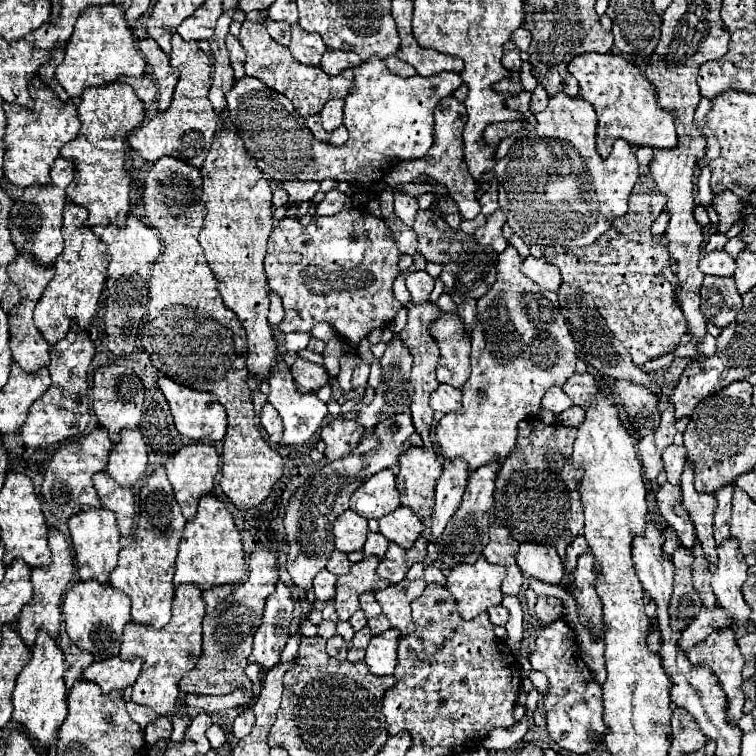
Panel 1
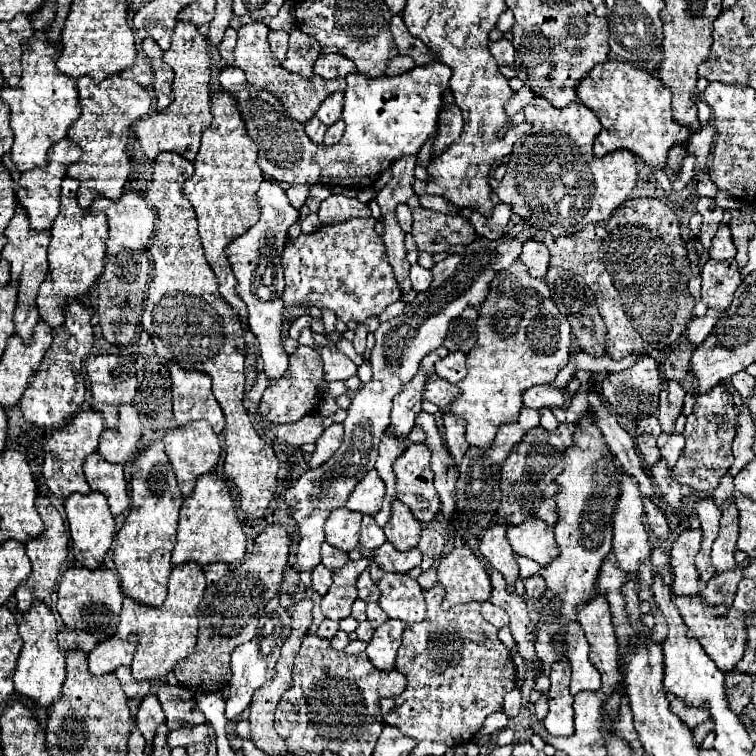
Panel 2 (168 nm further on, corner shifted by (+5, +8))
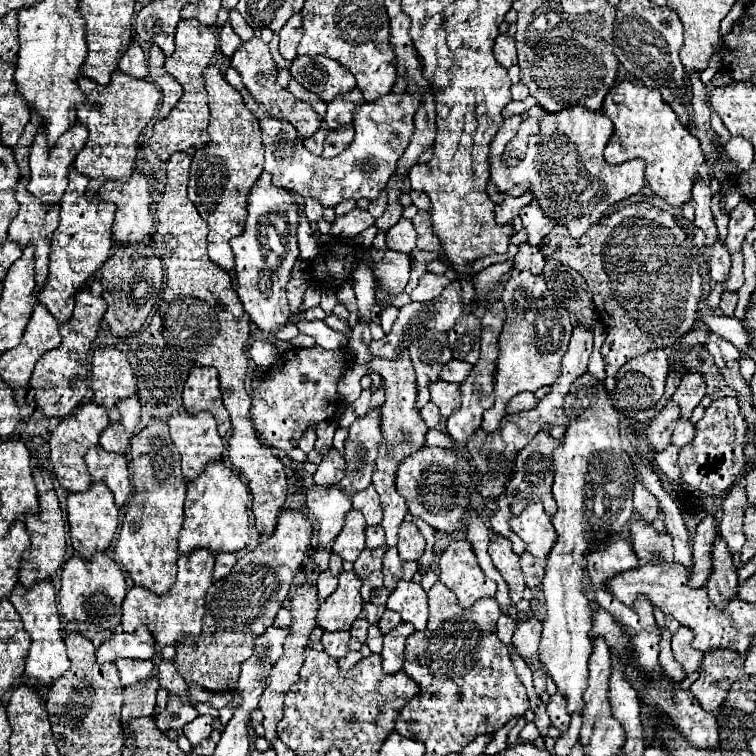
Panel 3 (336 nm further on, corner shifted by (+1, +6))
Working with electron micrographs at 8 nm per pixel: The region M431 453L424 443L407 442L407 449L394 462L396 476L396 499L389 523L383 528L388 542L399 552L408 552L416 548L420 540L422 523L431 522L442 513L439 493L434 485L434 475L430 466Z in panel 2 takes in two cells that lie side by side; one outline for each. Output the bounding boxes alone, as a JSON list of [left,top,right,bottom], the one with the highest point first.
[[394,442,442,522],[383,499,422,552]]

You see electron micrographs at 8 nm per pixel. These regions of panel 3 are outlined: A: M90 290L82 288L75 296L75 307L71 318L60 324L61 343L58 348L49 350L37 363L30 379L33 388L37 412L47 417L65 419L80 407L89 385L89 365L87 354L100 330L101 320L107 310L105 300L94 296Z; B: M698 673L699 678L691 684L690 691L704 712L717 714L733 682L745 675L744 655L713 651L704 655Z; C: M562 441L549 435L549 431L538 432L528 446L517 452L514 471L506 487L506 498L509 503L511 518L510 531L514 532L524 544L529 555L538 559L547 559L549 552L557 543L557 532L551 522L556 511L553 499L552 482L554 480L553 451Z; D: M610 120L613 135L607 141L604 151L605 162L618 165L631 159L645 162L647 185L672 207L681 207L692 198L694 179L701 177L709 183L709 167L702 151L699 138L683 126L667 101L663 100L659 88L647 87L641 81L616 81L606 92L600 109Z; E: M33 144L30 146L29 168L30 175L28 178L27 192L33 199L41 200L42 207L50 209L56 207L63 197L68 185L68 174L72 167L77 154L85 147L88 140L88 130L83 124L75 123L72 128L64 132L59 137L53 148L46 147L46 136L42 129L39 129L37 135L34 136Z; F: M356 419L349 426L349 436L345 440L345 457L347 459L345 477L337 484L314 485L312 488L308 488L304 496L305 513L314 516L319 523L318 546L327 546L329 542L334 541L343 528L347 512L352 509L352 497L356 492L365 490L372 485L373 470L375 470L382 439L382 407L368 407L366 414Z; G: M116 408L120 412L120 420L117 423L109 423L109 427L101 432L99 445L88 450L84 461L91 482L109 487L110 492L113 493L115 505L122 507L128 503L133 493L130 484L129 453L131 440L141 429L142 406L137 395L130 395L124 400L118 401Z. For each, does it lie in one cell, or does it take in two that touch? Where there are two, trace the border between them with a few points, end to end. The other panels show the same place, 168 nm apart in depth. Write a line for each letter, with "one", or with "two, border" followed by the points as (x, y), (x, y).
A: one
B: one
C: two, border (512, 517), (534, 501), (538, 501), (550, 517)
D: one
E: one
F: one
G: two, border (99, 445), (107, 451), (128, 456)

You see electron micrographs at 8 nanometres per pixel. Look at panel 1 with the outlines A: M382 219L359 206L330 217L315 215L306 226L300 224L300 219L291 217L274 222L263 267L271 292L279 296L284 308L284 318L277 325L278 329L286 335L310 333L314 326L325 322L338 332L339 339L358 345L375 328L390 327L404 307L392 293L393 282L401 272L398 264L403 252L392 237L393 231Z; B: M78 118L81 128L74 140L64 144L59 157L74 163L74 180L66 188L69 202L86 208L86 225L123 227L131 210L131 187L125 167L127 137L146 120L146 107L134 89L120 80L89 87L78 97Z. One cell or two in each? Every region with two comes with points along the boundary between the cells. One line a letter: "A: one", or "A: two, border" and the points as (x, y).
A: one
B: one

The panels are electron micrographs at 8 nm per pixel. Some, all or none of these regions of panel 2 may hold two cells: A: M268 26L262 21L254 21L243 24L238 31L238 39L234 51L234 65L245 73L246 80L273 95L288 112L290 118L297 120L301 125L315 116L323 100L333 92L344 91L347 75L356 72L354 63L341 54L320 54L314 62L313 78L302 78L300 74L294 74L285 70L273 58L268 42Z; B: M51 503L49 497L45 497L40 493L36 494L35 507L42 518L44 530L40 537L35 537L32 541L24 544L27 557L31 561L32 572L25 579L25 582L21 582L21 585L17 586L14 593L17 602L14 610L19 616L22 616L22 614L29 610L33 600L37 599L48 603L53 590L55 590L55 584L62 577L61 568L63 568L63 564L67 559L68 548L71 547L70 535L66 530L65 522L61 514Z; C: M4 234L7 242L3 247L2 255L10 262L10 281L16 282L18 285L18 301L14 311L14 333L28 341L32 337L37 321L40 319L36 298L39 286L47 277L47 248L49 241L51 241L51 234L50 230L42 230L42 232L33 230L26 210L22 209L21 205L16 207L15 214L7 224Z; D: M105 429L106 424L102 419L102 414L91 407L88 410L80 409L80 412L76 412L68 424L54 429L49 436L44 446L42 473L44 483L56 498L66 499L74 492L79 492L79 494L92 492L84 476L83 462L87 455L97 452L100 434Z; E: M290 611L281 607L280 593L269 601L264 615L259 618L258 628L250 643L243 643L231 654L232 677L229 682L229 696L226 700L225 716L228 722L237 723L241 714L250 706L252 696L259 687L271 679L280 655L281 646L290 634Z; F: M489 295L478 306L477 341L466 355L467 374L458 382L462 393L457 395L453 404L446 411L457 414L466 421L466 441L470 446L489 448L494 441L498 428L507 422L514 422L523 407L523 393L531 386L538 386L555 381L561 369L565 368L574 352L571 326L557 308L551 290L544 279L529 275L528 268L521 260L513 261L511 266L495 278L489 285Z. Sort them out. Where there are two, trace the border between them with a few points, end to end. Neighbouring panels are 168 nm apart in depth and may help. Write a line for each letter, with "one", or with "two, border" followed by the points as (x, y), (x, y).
A: two, border (314, 75), (319, 75), (325, 79), (345, 78)
B: one
C: one
D: one
E: one
F: one

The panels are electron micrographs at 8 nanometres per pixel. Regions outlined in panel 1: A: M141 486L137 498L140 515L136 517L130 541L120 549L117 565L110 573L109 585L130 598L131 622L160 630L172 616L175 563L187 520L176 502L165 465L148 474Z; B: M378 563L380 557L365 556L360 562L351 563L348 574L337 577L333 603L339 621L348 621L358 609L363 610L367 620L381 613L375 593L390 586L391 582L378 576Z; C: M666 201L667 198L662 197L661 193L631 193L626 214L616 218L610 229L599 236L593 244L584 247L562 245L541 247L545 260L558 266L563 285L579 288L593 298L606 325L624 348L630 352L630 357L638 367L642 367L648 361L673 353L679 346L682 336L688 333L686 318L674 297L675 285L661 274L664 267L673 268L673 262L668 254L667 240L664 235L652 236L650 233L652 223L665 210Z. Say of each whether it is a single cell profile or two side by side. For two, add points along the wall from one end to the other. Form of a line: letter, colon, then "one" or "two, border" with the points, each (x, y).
A: one
B: two, border (374, 593), (372, 591), (364, 591), (358, 597), (360, 608)
C: one

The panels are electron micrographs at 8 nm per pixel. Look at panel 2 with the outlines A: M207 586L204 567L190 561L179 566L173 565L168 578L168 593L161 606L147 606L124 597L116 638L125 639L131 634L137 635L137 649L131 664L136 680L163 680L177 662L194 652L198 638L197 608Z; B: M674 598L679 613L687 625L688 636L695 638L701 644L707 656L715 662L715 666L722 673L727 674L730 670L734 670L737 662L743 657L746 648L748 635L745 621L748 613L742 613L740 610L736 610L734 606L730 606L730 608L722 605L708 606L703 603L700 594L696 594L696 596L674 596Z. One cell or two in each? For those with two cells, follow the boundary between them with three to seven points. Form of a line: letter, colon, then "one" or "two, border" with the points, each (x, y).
A: one
B: one

